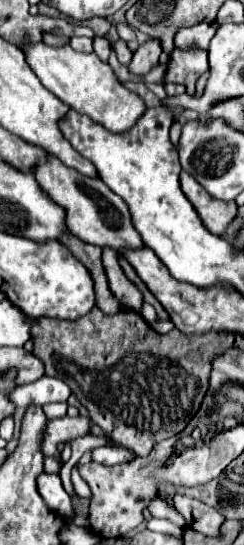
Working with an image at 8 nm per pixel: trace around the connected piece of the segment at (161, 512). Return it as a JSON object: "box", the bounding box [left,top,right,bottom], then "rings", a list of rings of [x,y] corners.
{"box":[148,497,186,529],"rings":[[[160,497],[152,499],[150,505],[148,505],[148,509],[150,509],[152,517],[156,517],[156,519],[168,519],[168,521],[176,523],[180,529],[186,527],[186,519],[184,519],[184,517],[182,517],[174,507],[172,507],[172,505],[168,505],[166,501],[162,501]]]}

